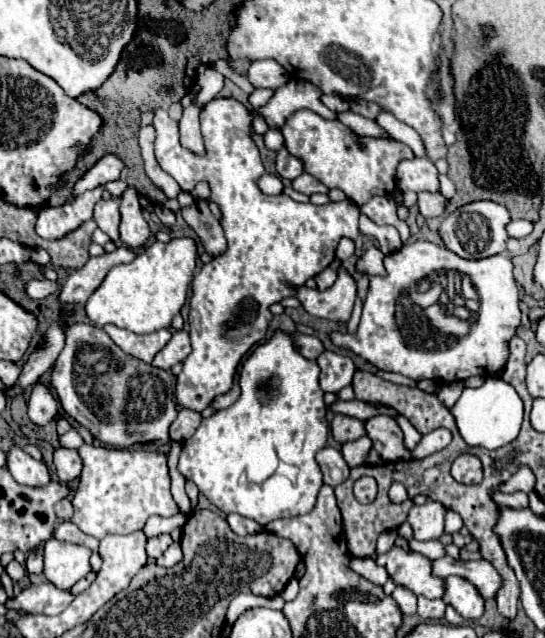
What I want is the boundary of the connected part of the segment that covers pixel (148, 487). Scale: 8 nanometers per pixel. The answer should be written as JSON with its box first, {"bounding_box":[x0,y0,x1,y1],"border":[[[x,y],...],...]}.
{"bounding_box":[70,445,180,539],"border":[[[82,445],[78,449],[78,455],[82,459],[82,475],[78,481],[78,487],[72,493],[72,505],[74,515],[70,521],[78,525],[84,533],[102,539],[108,533],[116,535],[128,535],[138,529],[144,529],[146,519],[152,515],[160,517],[172,517],[180,513],[178,505],[174,503],[170,495],[170,473],[168,473],[168,455],[166,453],[154,453],[144,449],[114,449],[104,445]]]}

